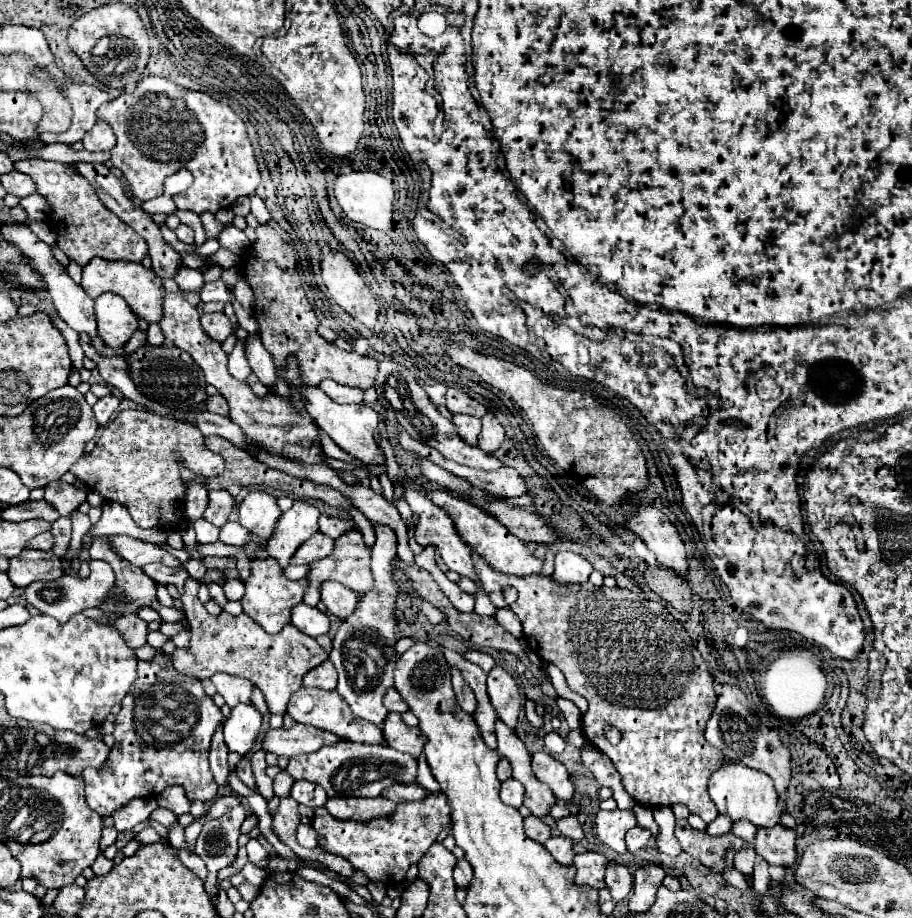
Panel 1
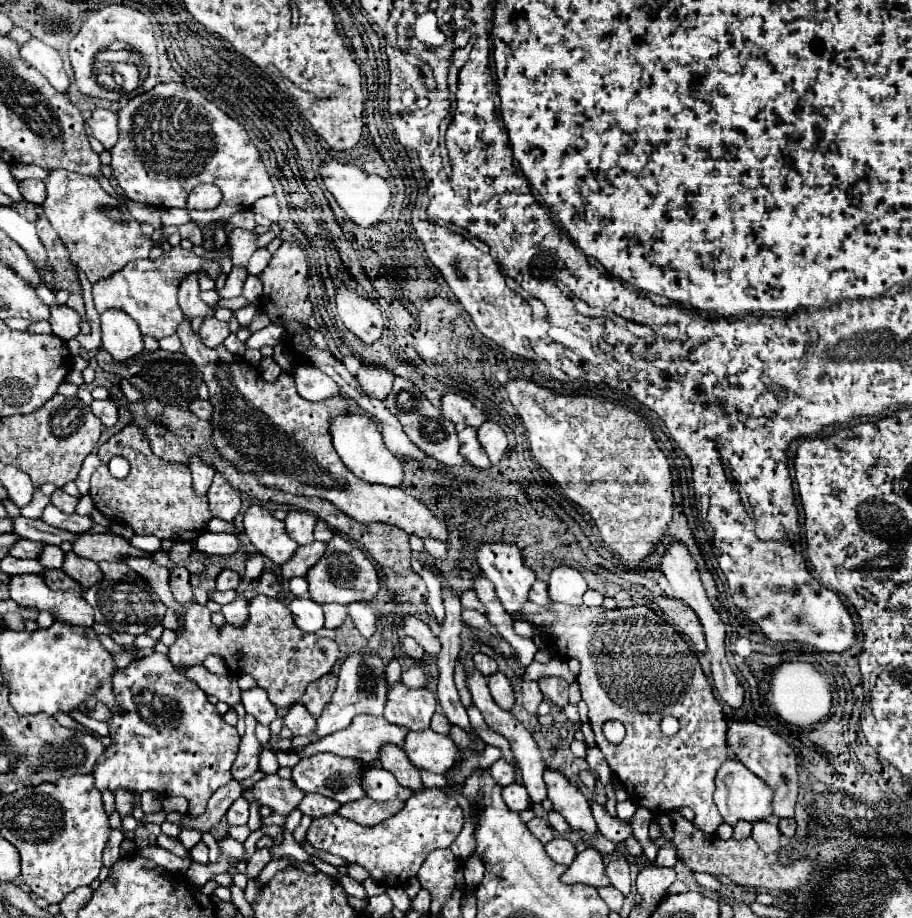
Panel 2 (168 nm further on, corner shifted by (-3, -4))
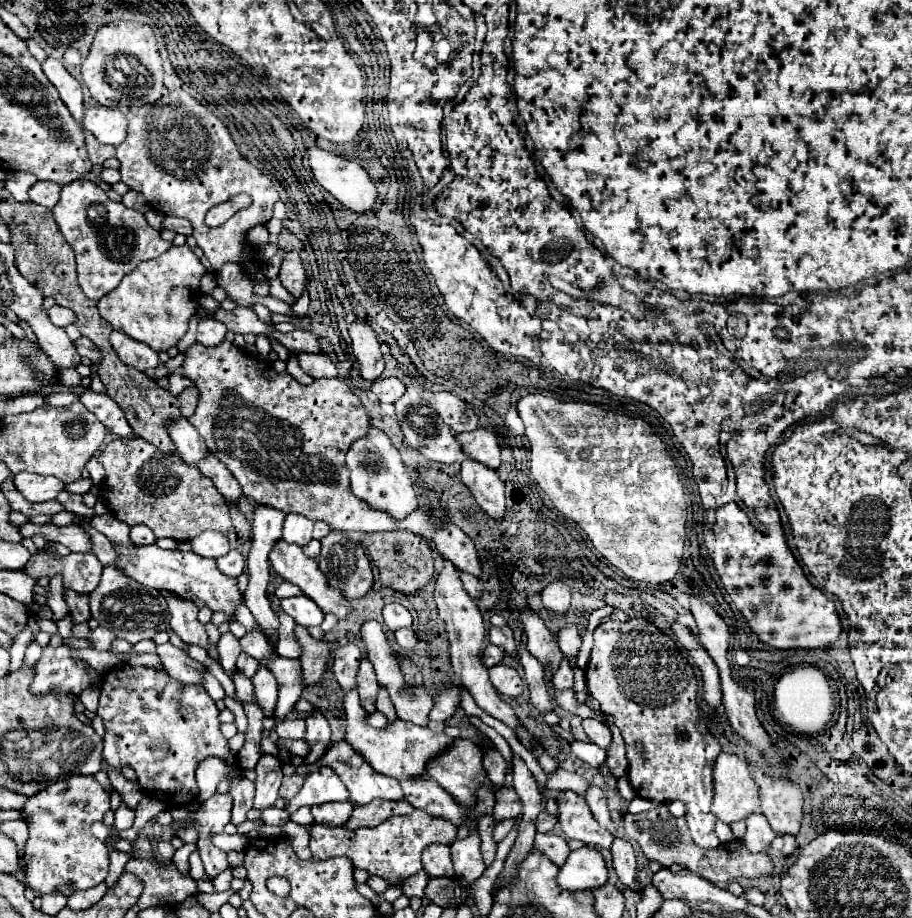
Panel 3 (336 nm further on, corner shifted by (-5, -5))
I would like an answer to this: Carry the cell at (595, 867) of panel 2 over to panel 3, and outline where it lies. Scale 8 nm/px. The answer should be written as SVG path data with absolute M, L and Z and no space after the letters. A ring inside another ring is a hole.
M582 847L568 855L556 877L558 885L566 891L586 891L602 887L608 881L608 871L602 855L594 847Z

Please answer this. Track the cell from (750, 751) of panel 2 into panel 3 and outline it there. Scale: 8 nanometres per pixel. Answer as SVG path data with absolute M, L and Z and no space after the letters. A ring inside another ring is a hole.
M754 769L760 787L760 813L768 819L776 835L798 835L802 823L802 791L796 783L776 779L762 769Z

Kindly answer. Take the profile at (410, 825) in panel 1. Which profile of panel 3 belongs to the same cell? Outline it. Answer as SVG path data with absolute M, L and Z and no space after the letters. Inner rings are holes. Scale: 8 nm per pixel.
M414 809L410 815L390 817L378 827L372 829L356 829L348 831L346 827L328 827L328 825L312 825L310 833L310 849L314 859L332 859L346 855L352 859L356 869L364 869L370 875L386 879L390 885L400 885L414 873L422 869L422 849L430 843L452 845L456 839L458 827L440 817L432 817L422 809Z

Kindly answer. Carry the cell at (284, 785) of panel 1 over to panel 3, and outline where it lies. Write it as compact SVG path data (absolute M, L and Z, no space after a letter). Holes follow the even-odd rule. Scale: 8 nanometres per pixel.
M298 773L286 775L284 781L282 781L282 787L280 787L280 797L286 799L286 801L290 801L300 791L302 783L304 783L304 775L298 775Z

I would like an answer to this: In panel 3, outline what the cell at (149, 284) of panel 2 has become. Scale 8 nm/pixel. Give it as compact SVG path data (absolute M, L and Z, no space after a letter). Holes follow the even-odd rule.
M188 245L182 247L170 247L168 251L164 251L160 257L144 261L142 265L138 265L132 273L124 275L124 279L120 281L120 285L104 295L98 301L98 309L100 315L118 331L126 333L128 337L142 341L146 345L150 345L154 351L166 351L170 347L174 347L188 331L188 323L190 319L196 315L196 307L198 307L198 299L202 295L200 291L200 279L204 277L206 269L200 263L200 259L192 253L192 249Z

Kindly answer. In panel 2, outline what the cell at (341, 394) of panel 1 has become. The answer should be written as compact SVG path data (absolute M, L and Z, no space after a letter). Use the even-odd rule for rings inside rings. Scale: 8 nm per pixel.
M302 364L294 374L294 380L296 380L298 394L304 396L306 400L322 402L322 400L328 400L330 396L340 396L336 382L314 366Z

